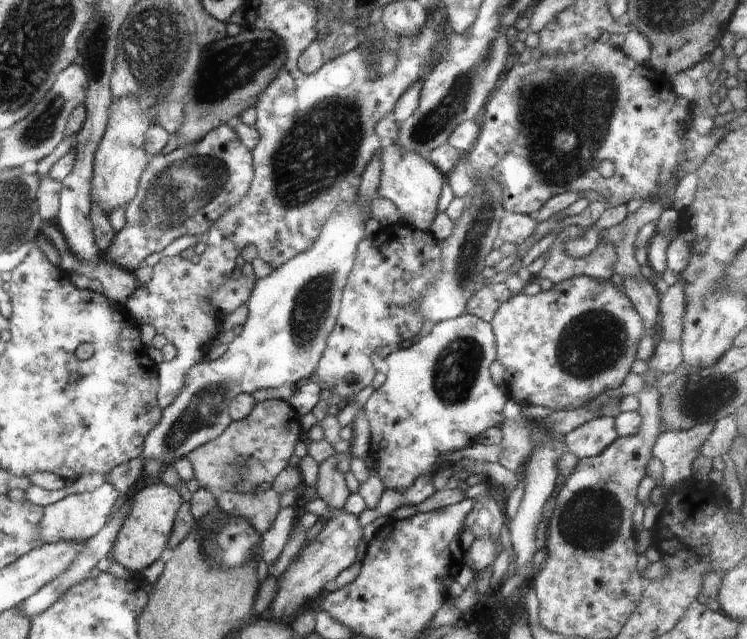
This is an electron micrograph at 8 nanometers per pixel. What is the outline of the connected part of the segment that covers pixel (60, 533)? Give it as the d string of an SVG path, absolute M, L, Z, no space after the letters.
M108 482L92 492L84 492L66 496L60 502L44 507L40 522L38 522L38 538L43 544L72 540L72 542L85 542L97 532L100 532L107 523L108 516L116 504L119 492Z

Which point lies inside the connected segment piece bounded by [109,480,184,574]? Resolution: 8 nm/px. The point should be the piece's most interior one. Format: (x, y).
(144, 534)

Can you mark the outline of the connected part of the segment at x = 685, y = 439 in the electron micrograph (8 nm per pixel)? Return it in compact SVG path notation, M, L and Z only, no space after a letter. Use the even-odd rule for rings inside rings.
M706 422L688 430L663 431L658 436L652 455L662 462L664 489L671 490L678 482L690 481L692 462L700 454L700 446L712 434L714 426L715 422Z

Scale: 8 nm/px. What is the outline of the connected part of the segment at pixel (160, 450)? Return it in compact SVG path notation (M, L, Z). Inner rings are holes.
M340 204L334 214L324 222L316 242L302 254L290 258L273 270L271 274L256 279L254 288L248 298L248 316L242 326L242 332L235 336L228 345L225 354L216 360L203 359L186 372L184 386L180 394L170 402L170 406L162 411L158 424L146 436L144 442L144 460L154 459L162 462L164 467L173 464L203 444L216 440L233 421L228 414L228 405L240 394L252 394L266 388L280 388L285 384L295 386L300 380L310 378L322 352L326 350L326 339L336 324L342 300L342 293L352 266L356 246L364 239L365 224L368 214L371 214L369 204Z

